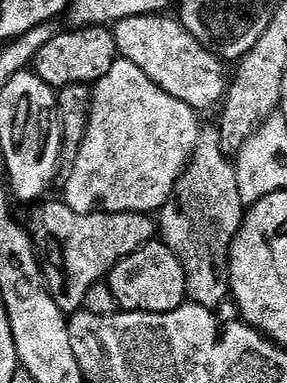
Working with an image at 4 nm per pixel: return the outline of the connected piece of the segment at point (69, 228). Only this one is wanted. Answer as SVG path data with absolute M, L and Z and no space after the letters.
M63 200L47 202L31 207L32 215L29 216L28 222L26 221L26 229L32 235L32 243L35 244L36 253L40 256L40 266L44 270L48 291L54 296L54 304L62 308L65 316L71 316L76 311L84 309L86 292L90 292L94 284L105 281L108 274L123 258L138 252L138 248L147 246L157 237L158 222L152 214L135 214L134 212L83 214L74 212L74 208L70 208Z

